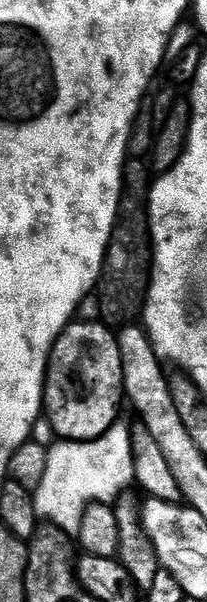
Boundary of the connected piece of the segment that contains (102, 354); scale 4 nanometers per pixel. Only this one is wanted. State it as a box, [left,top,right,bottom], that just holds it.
[42,321,125,442]

